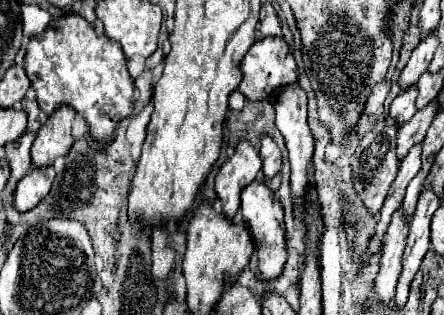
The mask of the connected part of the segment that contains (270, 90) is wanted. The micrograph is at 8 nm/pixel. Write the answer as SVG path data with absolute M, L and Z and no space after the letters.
M264 37L262 41L256 41L252 45L252 49L244 55L244 59L240 63L240 71L242 71L242 81L240 81L238 89L250 101L272 99L280 87L298 79L296 61L294 61L294 57L292 57L292 53L282 37Z

